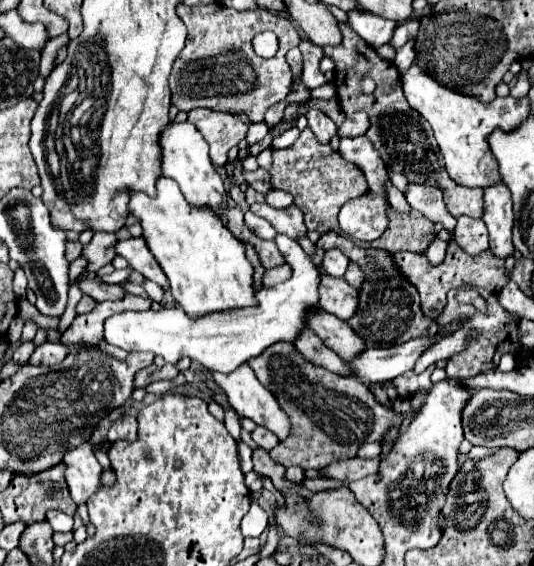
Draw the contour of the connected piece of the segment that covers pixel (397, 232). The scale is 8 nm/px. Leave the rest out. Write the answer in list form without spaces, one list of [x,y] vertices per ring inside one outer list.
[[[388,209],[390,225],[384,231],[380,239],[374,241],[376,249],[386,249],[386,251],[414,251],[422,253],[428,243],[436,237],[434,225],[422,217],[418,211],[412,211],[410,215],[400,215],[392,209]]]

